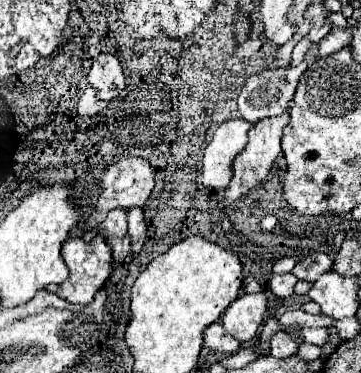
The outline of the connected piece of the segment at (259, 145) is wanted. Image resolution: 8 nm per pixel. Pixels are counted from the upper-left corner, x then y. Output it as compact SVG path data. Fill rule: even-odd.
M284 111L280 117L270 117L264 121L258 121L250 131L248 131L248 143L244 147L244 151L234 159L234 177L230 181L230 185L226 187L226 195L224 195L224 207L228 207L232 201L240 199L242 195L246 195L250 189L254 189L256 185L260 185L268 171L274 165L274 159L282 153L280 141L282 141L282 129L288 125L288 111Z

